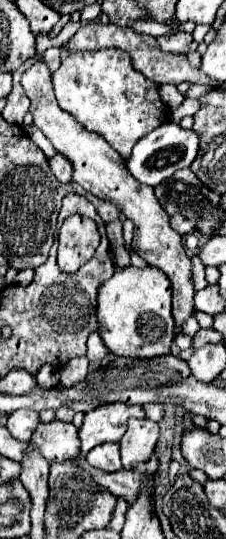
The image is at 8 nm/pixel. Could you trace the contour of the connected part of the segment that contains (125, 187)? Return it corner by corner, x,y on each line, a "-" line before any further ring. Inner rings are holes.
35,61
21,77
21,85
31,99
31,115
33,123
45,133
45,137
53,143
53,147
65,155
73,169
75,169
75,183
79,183
87,193
93,193
95,197
113,203
127,219
135,223
135,235
133,235
133,249
153,267
159,267
165,271
165,275
171,281
173,289
173,317
175,327
181,331
183,323
195,313
193,307
193,263
189,255
185,253
183,237
171,227
169,215
159,205
153,187
141,185
125,167
125,159
97,133
87,131
81,123
75,121
75,117
67,111
63,111
57,105
57,99
53,95
53,83
51,83
51,71
43,61

